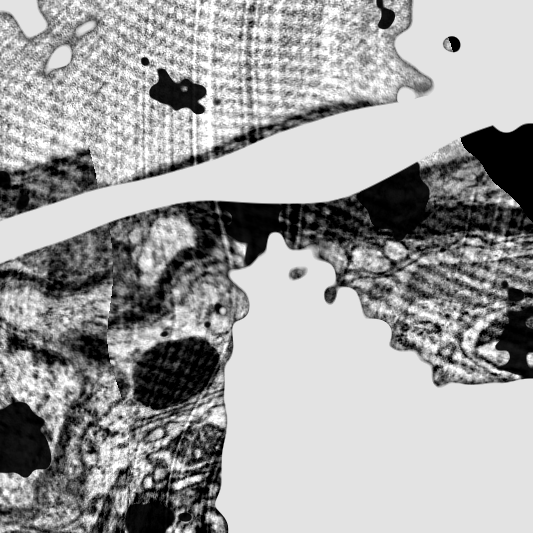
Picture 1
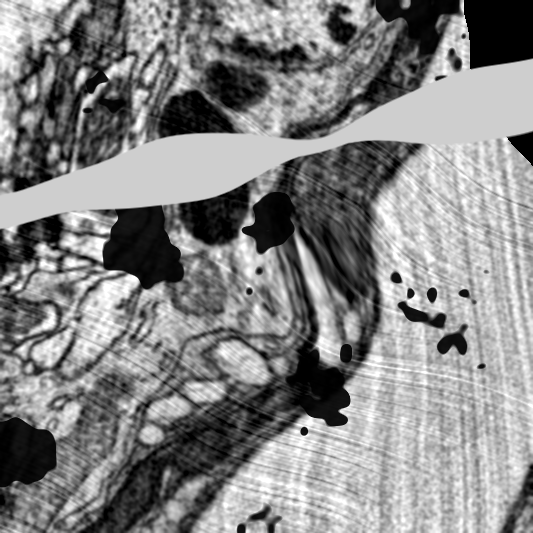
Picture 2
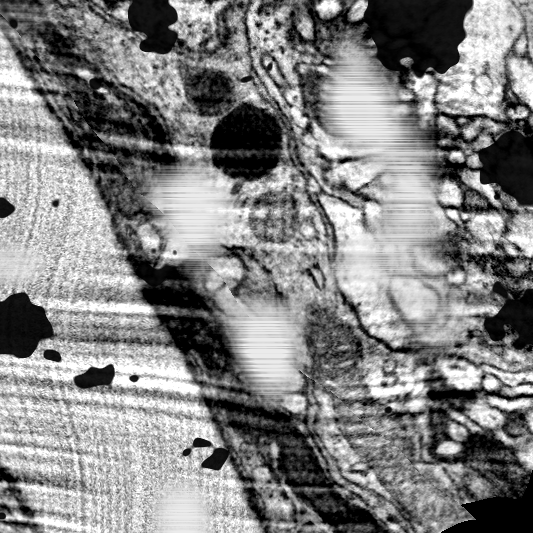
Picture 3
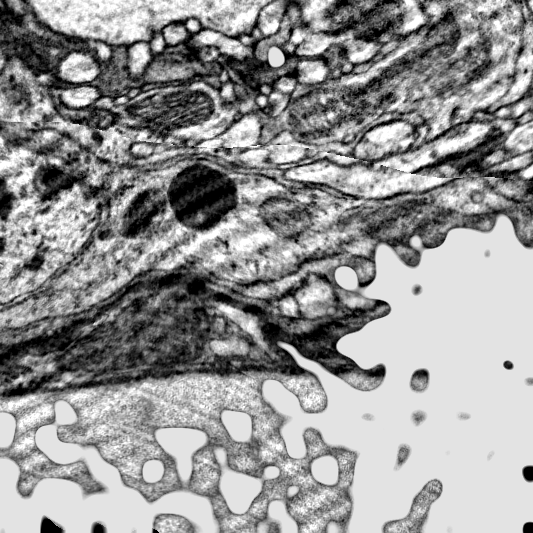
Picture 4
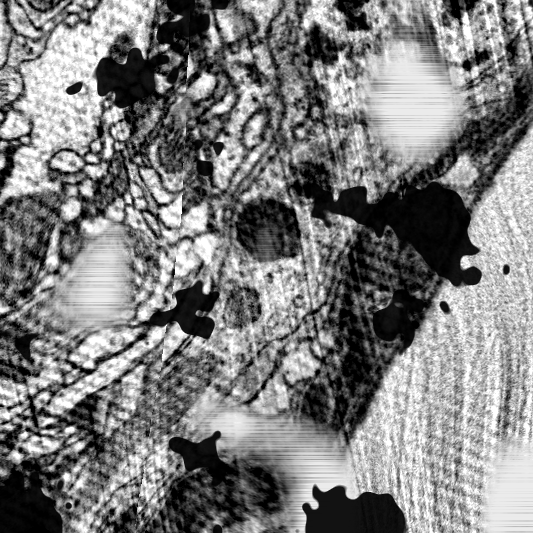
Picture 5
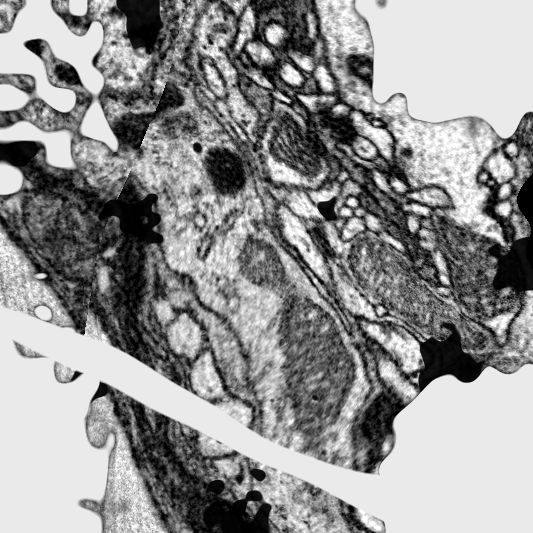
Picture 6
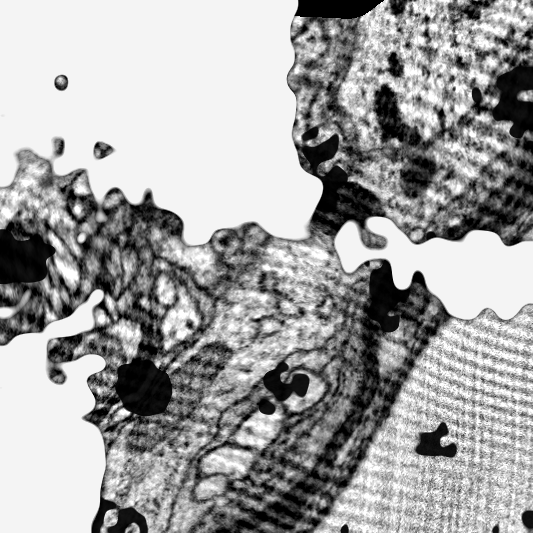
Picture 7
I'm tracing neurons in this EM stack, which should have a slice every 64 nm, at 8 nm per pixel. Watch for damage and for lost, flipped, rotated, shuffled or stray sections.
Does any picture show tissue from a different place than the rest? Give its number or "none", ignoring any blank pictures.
none

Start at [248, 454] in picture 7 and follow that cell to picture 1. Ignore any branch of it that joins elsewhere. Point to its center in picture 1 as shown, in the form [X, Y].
[367, 258]

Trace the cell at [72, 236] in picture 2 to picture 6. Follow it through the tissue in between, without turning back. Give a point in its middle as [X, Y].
[301, 205]

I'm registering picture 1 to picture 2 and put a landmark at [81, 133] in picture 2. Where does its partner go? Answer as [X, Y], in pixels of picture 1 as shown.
[204, 458]

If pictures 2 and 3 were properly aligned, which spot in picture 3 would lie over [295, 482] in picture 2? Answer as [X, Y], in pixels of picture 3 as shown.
[174, 444]

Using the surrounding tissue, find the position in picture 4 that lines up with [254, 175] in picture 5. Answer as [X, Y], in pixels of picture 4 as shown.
[166, 168]

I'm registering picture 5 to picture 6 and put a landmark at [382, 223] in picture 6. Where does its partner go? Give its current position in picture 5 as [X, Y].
[115, 203]

